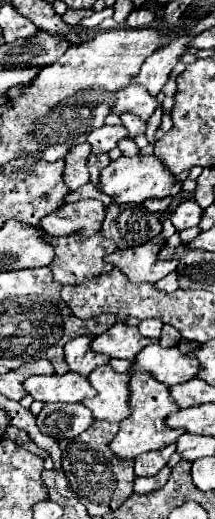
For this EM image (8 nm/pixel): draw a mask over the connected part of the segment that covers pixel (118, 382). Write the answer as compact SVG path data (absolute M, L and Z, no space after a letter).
M99 366L87 378L91 386L97 390L97 396L85 400L83 404L93 412L95 420L121 422L131 414L127 406L129 374L117 374L111 366Z

